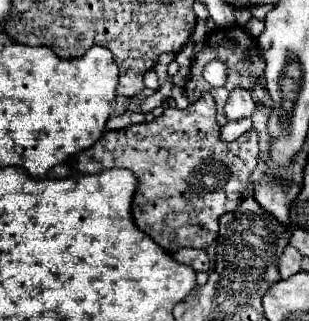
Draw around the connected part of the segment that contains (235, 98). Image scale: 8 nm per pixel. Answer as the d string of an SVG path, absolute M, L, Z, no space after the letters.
M234 88L230 90L230 98L226 102L226 116L228 120L238 120L238 118L244 118L244 116L252 116L256 108L256 102L252 100L252 94L246 90L246 88Z

